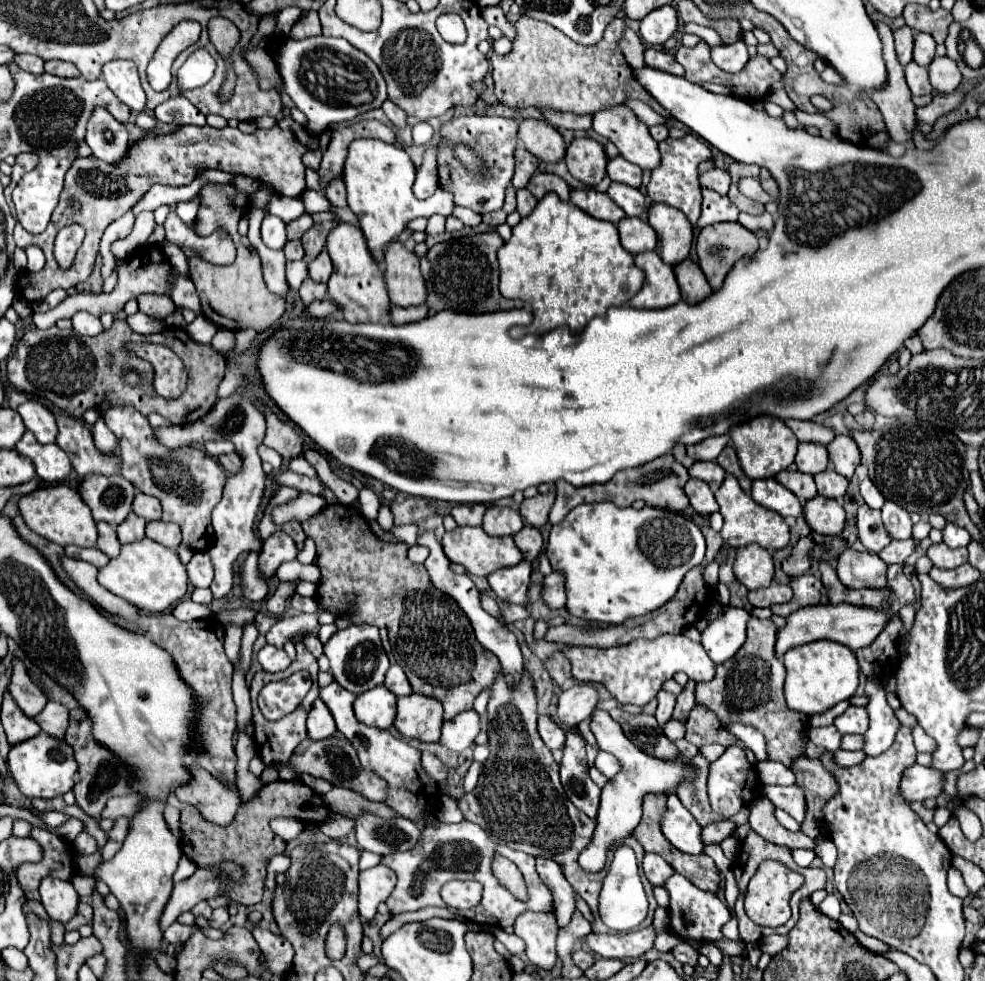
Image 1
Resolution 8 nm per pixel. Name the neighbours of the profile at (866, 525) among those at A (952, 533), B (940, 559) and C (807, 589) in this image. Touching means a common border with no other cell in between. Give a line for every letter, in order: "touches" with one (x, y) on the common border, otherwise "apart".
A: apart
B: apart
C: apart

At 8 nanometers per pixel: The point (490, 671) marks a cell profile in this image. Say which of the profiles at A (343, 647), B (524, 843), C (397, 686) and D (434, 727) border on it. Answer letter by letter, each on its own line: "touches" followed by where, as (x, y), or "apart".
A: touches (366, 623)
B: touches (495, 680)
C: touches (405, 676)
D: touches (435, 698)

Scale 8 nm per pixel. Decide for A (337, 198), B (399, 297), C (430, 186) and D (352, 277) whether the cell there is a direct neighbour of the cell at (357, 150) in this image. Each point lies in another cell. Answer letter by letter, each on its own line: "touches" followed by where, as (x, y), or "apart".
A: touches (346, 190)
B: touches (384, 253)
C: touches (413, 191)
D: touches (368, 248)

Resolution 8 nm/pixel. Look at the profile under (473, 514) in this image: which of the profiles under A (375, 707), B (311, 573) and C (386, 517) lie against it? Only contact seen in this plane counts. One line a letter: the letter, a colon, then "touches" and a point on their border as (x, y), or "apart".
A: apart
B: apart
C: apart

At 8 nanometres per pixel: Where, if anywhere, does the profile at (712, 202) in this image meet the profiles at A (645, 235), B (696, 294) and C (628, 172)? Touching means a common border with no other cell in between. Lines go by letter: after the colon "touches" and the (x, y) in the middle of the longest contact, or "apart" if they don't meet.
A: apart
B: apart
C: apart

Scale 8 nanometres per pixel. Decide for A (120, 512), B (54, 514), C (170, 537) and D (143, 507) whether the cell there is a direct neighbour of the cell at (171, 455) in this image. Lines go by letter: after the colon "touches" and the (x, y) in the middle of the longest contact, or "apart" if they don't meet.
A: touches (129, 481)
B: apart
C: touches (175, 524)
D: touches (155, 498)

